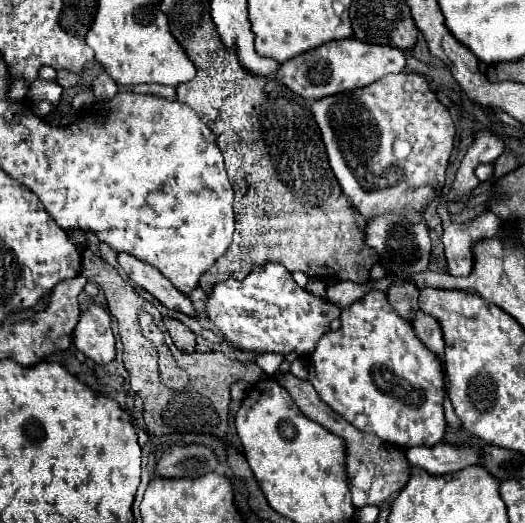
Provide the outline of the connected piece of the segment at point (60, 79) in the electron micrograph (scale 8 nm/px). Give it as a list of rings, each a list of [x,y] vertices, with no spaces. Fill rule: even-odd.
[[[57,72],[57,84],[63,86],[65,90],[77,88],[79,86],[79,76],[73,72]]]

